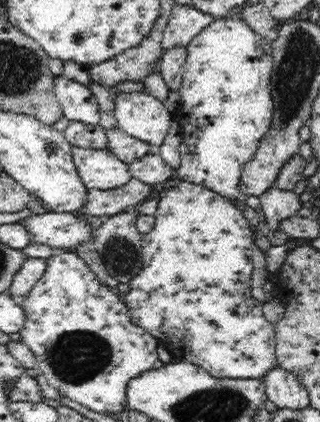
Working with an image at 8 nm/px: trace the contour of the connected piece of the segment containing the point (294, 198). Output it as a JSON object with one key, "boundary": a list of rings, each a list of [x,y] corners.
{"boundary":[[[275,185],[268,187],[260,196],[261,209],[265,212],[266,226],[259,225],[259,230],[267,235],[267,229],[278,230],[279,219],[296,215],[298,210],[303,207],[300,195],[293,190],[283,190]]]}

